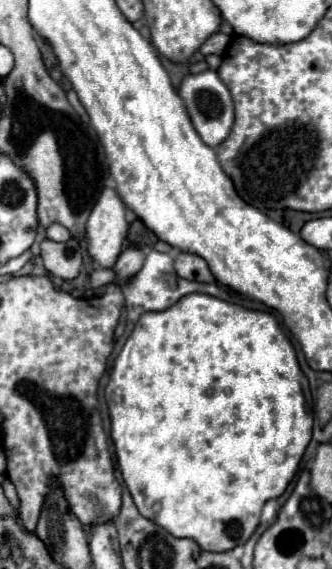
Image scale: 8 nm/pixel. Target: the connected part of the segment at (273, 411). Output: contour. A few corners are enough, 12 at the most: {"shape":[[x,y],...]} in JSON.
{"shape":[[141,314],[105,388],[141,516],[249,540],[313,432],[277,318]]}

